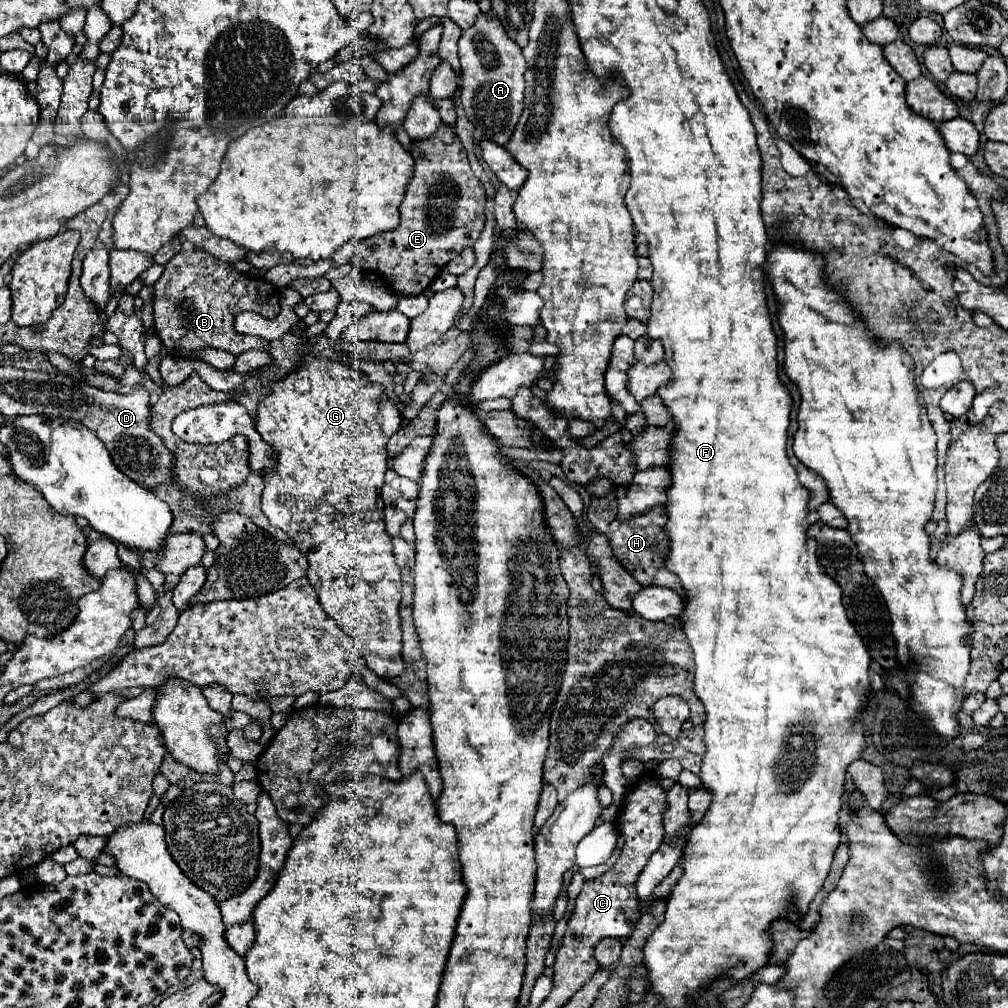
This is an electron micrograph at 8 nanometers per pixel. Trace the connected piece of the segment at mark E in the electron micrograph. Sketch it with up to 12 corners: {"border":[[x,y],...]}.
{"border":[[444,123],[412,143],[400,225],[350,263],[418,295],[472,247],[486,193]]}

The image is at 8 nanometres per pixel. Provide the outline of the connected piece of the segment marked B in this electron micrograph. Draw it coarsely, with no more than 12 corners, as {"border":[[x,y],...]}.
{"border":[[202,249],[154,283],[168,355],[266,351],[242,311],[274,319],[282,291]]}

